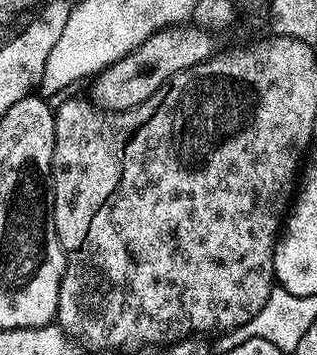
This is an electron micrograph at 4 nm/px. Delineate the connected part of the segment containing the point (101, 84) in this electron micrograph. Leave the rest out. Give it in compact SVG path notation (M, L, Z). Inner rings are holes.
M193 24L165 26L162 30L157 30L152 36L148 36L148 40L144 40L144 44L128 52L128 56L116 60L116 64L99 72L92 82L93 101L106 110L127 110L144 104L144 100L148 100L152 92L159 90L172 76L176 76L176 72L215 57L214 38L211 31L202 30Z

